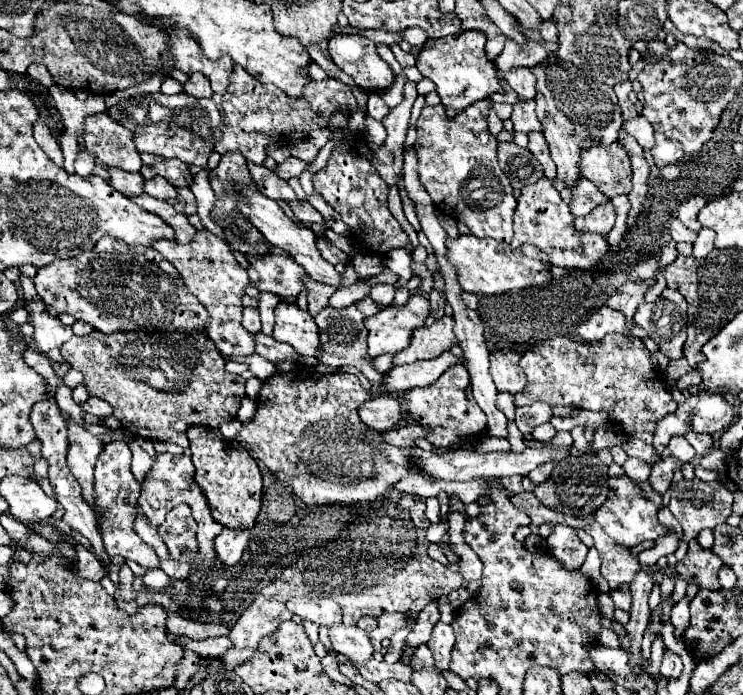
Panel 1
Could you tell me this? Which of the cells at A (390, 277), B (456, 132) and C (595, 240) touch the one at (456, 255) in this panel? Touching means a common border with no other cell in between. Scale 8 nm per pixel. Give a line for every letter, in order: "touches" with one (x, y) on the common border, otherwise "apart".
A: apart
B: touches (490, 237)
C: touches (536, 248)

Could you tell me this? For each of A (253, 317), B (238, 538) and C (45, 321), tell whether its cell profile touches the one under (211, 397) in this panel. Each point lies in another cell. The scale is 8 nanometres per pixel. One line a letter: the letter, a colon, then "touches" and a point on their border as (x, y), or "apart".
A: apart
B: apart
C: touches (66, 341)

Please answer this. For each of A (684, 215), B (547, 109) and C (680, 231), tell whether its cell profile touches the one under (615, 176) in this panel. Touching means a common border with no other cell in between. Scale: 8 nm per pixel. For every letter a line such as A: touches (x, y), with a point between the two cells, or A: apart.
A: apart
B: touches (580, 156)
C: apart

